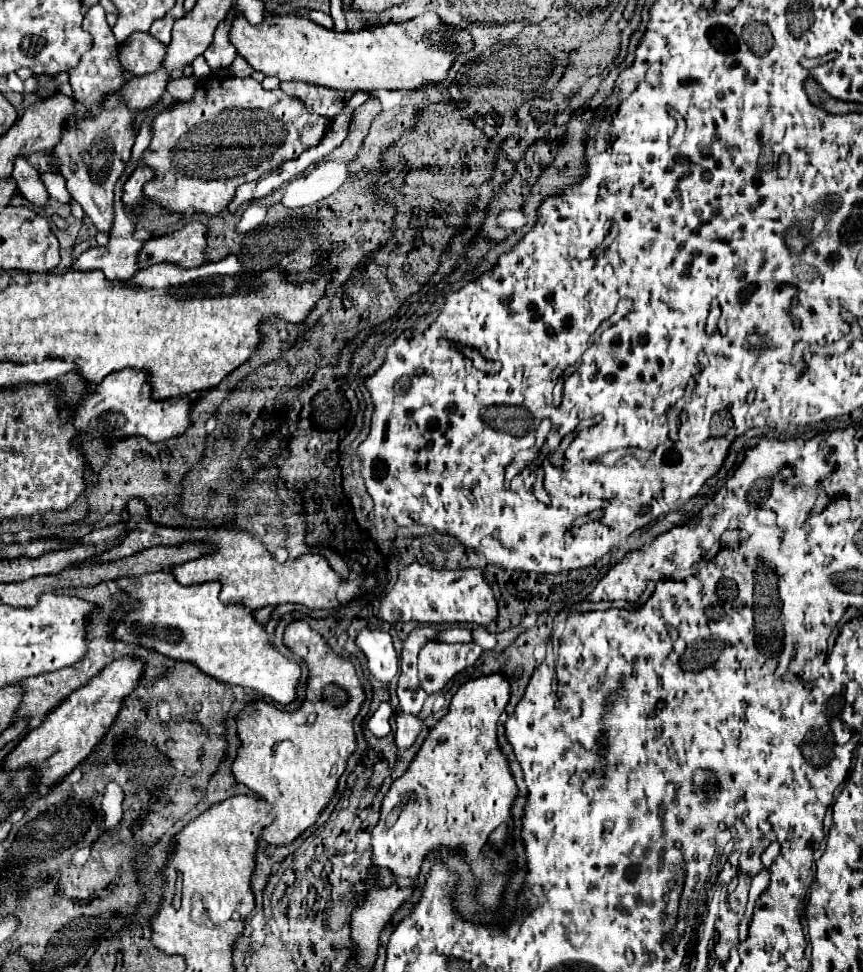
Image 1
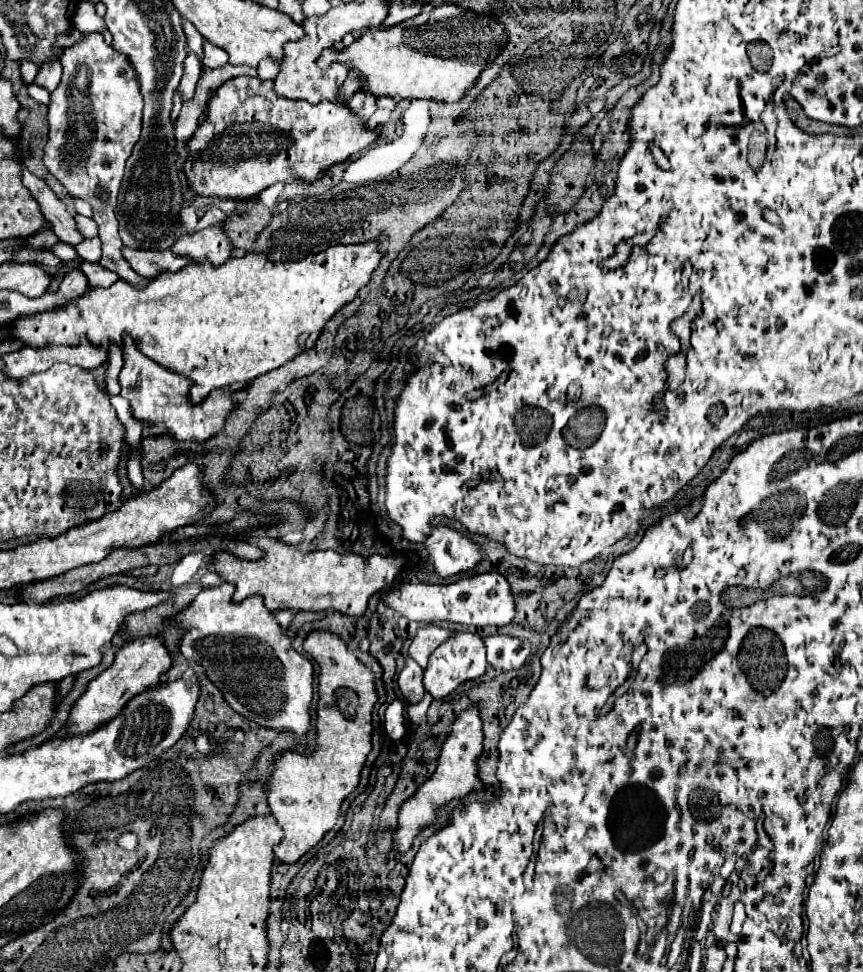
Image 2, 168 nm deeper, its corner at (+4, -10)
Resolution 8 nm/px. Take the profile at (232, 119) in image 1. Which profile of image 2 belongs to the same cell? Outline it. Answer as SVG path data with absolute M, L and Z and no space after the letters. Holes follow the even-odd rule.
M235 77L225 81L209 99L209 117L197 127L187 145L189 157L185 163L185 177L197 195L251 199L273 183L287 183L291 179L313 183L335 163L343 163L351 155L373 145L377 137L379 133L367 127L367 119L357 117L351 109L347 109L347 105L335 105L329 101L321 101L319 105L291 101L273 91L273 81L261 81L259 77Z

